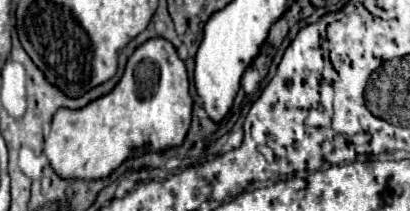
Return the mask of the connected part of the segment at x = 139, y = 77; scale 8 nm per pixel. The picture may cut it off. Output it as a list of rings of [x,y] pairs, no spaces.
[[[149,39],[129,57],[125,75],[109,95],[85,109],[59,109],[55,113],[43,153],[63,179],[103,179],[127,161],[133,149],[161,153],[181,145],[191,125],[191,107],[185,63],[167,39]]]

